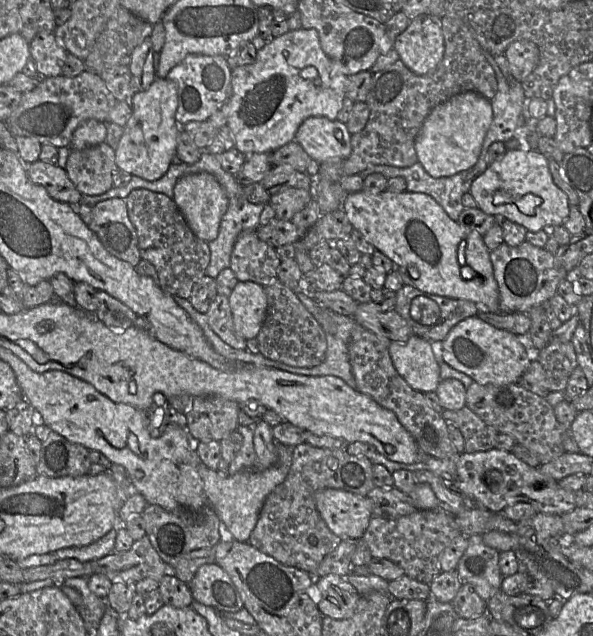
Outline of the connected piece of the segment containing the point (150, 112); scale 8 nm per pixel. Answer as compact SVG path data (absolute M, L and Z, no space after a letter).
M156 78L147 90L133 96L131 106L132 114L115 149L116 165L132 176L155 181L167 172L172 163L182 162L176 157L177 136L182 130L175 119L178 107L177 85L168 78Z

